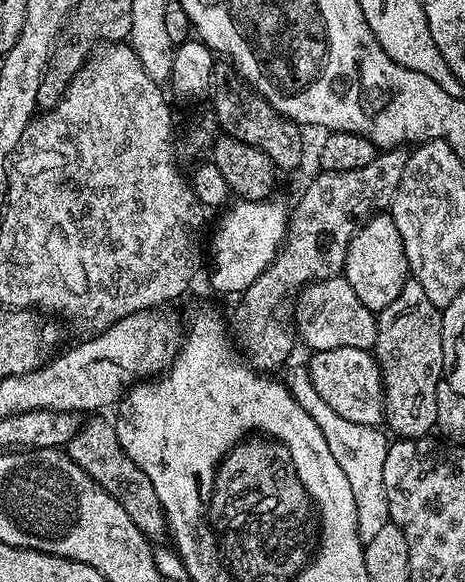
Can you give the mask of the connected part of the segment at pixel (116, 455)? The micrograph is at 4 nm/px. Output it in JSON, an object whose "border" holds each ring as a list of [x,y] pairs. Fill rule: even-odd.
{"border":[[[95,414],[80,423],[79,433],[65,446],[67,455],[73,458],[73,462],[77,462],[77,466],[81,466],[81,470],[85,470],[85,474],[89,474],[89,478],[93,478],[93,482],[97,482],[109,495],[117,498],[121,506],[125,506],[125,514],[133,518],[144,536],[154,538],[164,535],[163,507],[157,502],[153,484],[149,478],[145,478],[145,470],[141,470],[141,466],[137,466],[137,462],[125,454],[115,433],[115,424],[103,416],[106,415]]]}

